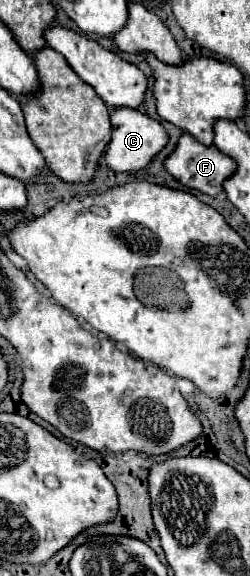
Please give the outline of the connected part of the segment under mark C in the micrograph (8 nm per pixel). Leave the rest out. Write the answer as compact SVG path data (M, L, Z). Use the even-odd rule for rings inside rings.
M113 109L111 111L111 127L113 135L107 143L107 149L103 153L103 161L113 171L137 171L143 169L167 143L167 133L163 125L137 109Z

